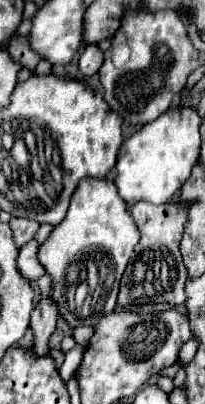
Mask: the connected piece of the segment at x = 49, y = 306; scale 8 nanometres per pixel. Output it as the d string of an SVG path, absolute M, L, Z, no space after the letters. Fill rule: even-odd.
M40 277L38 286L40 289L40 301L32 311L32 321L30 327L34 331L34 353L36 355L46 355L48 353L48 337L56 329L58 323L58 305L52 299L52 277Z

